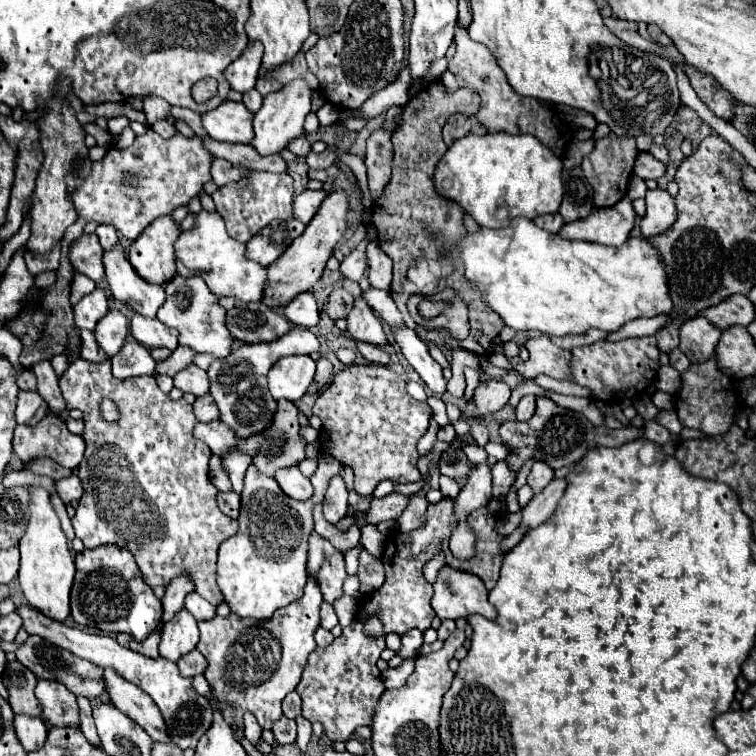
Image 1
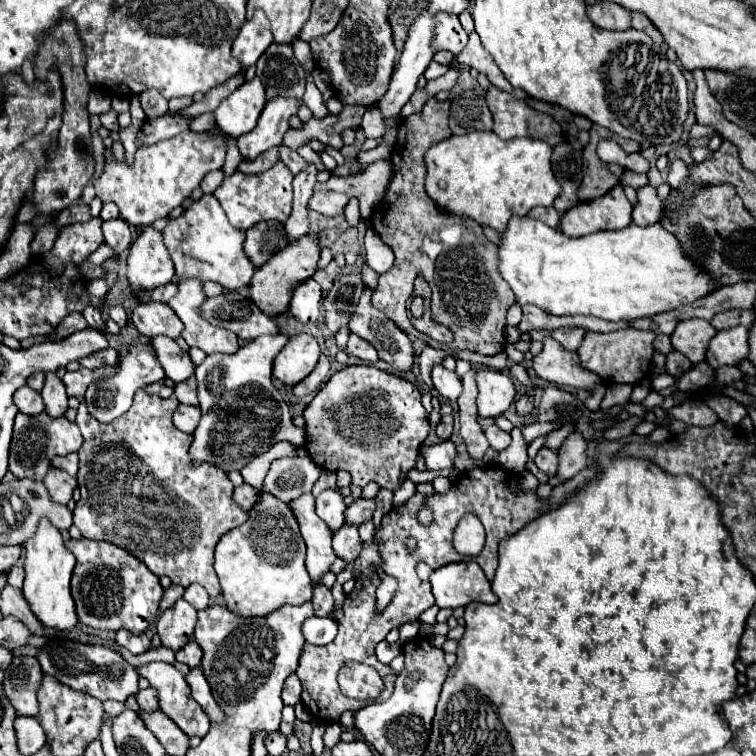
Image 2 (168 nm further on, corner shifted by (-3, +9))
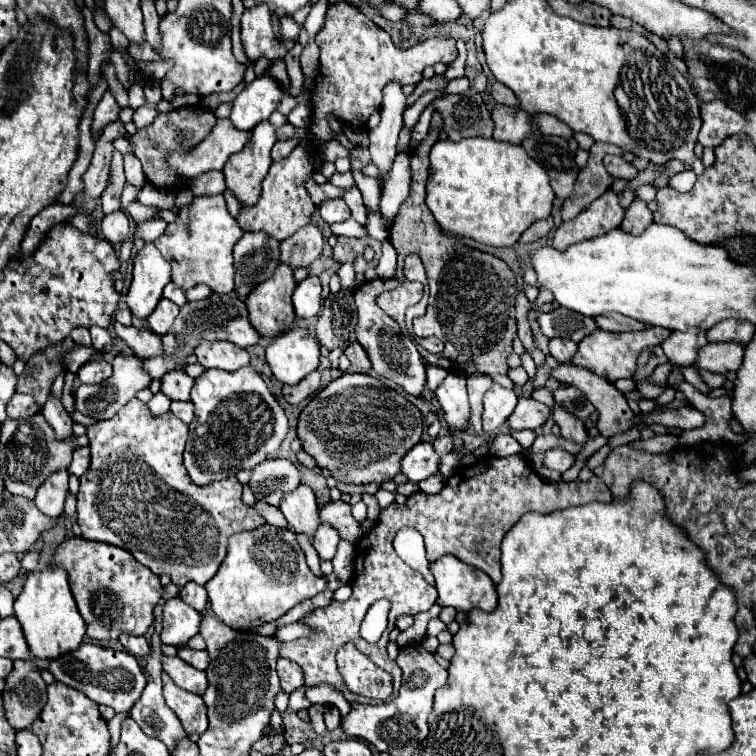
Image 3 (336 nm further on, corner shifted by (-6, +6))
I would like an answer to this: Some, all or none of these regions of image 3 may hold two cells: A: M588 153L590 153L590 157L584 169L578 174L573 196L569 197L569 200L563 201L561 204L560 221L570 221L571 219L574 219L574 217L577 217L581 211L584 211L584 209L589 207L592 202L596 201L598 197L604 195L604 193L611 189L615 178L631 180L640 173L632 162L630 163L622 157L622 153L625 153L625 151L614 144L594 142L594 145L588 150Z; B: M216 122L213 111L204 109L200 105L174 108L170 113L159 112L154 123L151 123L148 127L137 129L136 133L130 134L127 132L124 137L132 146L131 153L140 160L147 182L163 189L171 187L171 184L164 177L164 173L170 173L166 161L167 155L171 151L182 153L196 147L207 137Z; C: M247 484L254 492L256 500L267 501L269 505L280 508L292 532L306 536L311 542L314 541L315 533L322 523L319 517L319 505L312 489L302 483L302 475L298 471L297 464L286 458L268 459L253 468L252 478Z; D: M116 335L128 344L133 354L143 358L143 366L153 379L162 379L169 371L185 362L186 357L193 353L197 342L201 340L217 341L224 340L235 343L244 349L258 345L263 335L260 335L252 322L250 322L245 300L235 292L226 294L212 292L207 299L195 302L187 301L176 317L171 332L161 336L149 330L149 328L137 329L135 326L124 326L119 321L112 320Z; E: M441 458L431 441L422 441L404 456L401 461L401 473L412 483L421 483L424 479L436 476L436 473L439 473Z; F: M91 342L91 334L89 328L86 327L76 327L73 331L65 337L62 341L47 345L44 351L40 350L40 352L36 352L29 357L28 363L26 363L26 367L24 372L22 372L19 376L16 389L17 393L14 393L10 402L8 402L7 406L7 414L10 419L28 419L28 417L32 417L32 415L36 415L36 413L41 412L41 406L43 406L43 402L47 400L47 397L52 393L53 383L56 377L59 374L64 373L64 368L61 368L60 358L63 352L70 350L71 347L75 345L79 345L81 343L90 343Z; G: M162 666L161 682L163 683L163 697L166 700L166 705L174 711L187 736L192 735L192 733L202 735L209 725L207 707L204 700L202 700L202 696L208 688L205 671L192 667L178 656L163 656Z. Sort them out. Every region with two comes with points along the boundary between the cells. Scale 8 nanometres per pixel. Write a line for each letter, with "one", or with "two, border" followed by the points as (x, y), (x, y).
A: two, border (621, 155), (607, 153), (602, 158), (603, 166), (615, 177)
B: one
C: two, border (303, 484), (289, 492), (280, 501), (279, 506)
D: two, border (161, 336), (166, 355), (143, 359)
E: one
F: two, border (17, 392), (28, 393), (40, 406)
G: two, border (163, 672), (181, 688), (201, 696)

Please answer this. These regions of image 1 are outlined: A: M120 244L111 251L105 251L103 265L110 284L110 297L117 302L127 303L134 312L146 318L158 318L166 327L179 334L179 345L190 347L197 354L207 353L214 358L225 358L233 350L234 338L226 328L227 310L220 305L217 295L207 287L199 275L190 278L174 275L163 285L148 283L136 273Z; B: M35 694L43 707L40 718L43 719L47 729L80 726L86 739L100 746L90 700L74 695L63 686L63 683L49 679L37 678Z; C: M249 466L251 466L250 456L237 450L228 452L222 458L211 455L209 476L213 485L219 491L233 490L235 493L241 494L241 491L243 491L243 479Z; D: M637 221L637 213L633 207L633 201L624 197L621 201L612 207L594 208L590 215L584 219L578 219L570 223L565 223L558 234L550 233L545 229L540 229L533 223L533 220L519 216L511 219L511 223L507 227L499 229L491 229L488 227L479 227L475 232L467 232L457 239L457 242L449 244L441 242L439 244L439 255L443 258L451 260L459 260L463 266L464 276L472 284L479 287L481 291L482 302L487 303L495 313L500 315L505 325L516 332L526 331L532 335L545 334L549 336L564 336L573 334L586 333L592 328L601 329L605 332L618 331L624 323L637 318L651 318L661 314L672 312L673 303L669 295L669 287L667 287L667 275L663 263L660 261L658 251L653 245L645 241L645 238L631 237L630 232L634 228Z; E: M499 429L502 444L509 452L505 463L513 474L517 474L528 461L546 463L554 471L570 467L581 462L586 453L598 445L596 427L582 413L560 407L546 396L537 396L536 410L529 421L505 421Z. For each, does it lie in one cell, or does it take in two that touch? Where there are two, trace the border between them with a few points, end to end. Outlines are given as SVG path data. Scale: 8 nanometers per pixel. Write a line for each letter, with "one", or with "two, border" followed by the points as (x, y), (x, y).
A: two, border (163, 285), (164, 299), (157, 309), (157, 317)
B: two, border (76, 695), (78, 710), (79, 725)
C: two, border (221, 458), (221, 465), (226, 471), (233, 489)
D: two, border (556, 234), (567, 239), (595, 241), (612, 246), (619, 246), (630, 237)
E: one

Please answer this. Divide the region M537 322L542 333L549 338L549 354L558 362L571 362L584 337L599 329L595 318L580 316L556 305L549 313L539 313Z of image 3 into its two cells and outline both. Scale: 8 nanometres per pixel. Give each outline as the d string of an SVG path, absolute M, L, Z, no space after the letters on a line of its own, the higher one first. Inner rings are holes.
M556 305L549 313L539 313L537 322L542 333L548 338L568 338L580 343L584 337L595 333L599 329L595 318L580 316L564 307Z
M549 338L549 354L558 362L571 362L578 344L568 338Z

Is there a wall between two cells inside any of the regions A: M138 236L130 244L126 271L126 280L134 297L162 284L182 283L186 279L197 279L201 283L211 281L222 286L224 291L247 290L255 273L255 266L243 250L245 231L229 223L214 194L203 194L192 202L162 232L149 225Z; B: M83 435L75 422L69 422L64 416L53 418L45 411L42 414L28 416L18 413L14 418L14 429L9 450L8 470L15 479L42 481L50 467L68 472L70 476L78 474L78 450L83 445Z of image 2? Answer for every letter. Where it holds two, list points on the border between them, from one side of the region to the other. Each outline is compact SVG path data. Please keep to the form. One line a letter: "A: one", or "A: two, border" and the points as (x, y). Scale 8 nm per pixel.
A: two, border (162, 232), (162, 242), (172, 262), (173, 278), (175, 281)
B: two, border (77, 453), (72, 451), (65, 455), (57, 455), (49, 463), (51, 465)

